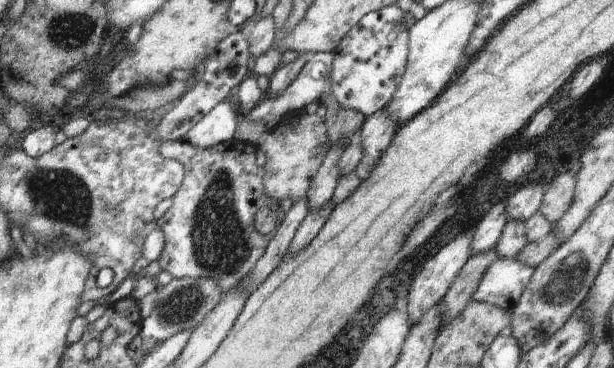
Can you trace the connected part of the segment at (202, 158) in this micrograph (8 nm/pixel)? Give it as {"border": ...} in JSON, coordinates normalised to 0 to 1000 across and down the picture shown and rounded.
{"border":[[[298,375],[264,383],[261,418],[272,432],[290,435],[300,451],[300,484],[290,522],[277,541],[275,568],[256,598],[256,611],[269,641],[267,679],[257,701],[262,736],[274,739],[283,758],[319,753],[355,761],[352,772],[365,799],[384,783],[407,745],[445,644],[445,630],[428,639],[414,617],[414,584],[420,565],[440,563],[448,582],[446,592],[451,592],[450,617],[464,590],[454,546],[440,538],[430,516],[433,462],[417,440],[419,410],[420,397],[384,383],[381,375],[337,405],[319,402]]]}

